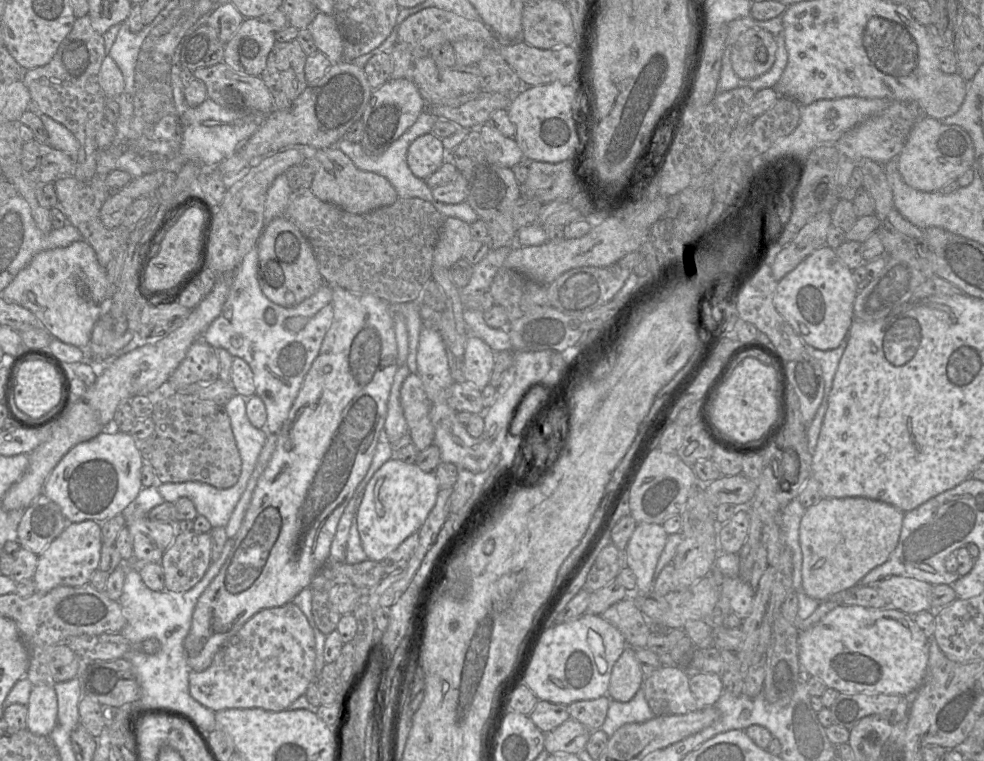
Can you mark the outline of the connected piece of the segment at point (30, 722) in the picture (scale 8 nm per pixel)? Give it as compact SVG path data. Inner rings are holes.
M47 684L33 685L27 709L27 730L35 735L50 735L58 713L54 686Z

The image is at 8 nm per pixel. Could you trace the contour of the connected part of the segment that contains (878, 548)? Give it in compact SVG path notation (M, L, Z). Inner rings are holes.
M863 497L822 498L806 509L800 523L799 542L802 550L802 587L807 596L819 602L854 587L871 570L888 560L895 550L905 512L891 504Z

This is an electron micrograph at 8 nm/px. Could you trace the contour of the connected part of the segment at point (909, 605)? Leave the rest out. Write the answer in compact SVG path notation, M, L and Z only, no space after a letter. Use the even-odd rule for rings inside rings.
M890 576L875 586L890 607L909 615L932 610L933 585L930 583L909 577Z

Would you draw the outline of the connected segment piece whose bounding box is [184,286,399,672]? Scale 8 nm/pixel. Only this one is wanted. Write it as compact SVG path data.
M337 286L332 287L332 292L333 321L322 341L319 354L304 378L301 389L290 409L288 418L276 433L276 448L267 467L258 478L250 505L240 529L234 538L234 546L223 567L199 597L195 606L191 628L184 641L185 658L191 671L200 672L207 669L211 665L218 650L258 612L268 608L281 607L291 602L302 589L310 587L310 582L316 572L328 561L331 544L336 534L340 518L371 465L380 432L384 428L387 416L387 404L394 375L399 367L397 364L398 348L393 316L391 314L391 305L377 296L358 295Z

